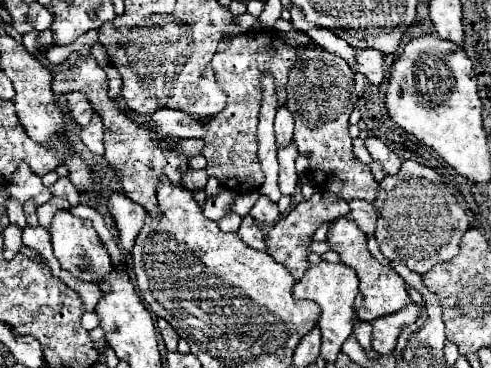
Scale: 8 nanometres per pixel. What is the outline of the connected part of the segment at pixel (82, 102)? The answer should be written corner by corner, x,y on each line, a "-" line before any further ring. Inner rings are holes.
72,92
72,94
66,94
66,106
70,108
74,120
80,124
80,126
88,126
88,120
92,118
92,104
88,104
88,98
82,96
82,92

